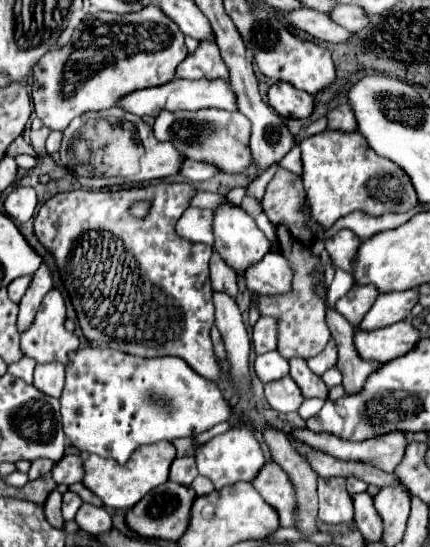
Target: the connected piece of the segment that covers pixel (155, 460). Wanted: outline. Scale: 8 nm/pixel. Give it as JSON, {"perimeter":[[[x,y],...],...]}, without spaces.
{"perimeter":[[[170,442],[146,444],[144,448],[136,448],[130,456],[128,464],[116,464],[116,460],[106,460],[96,454],[84,460],[84,480],[82,484],[96,494],[104,506],[108,508],[132,508],[140,498],[144,498],[152,488],[164,484],[168,480],[168,468],[176,456],[176,450]]]}

